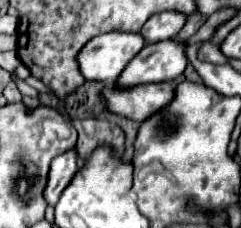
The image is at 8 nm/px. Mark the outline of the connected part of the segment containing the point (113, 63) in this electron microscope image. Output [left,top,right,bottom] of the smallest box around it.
[78,33,144,83]

